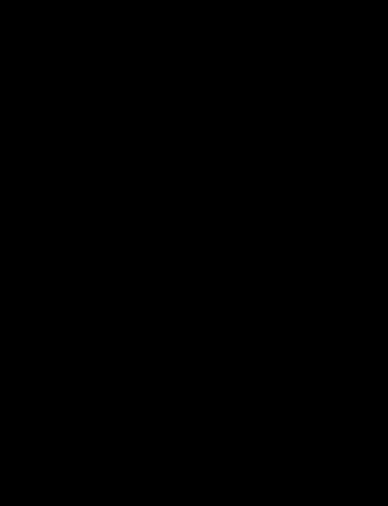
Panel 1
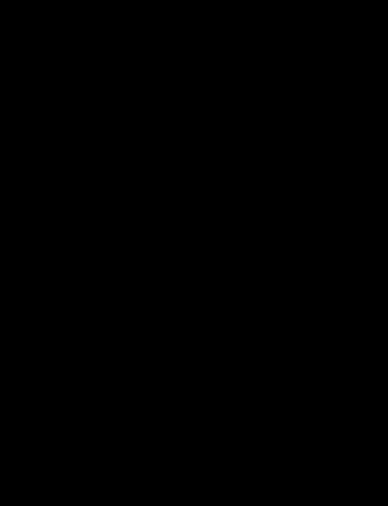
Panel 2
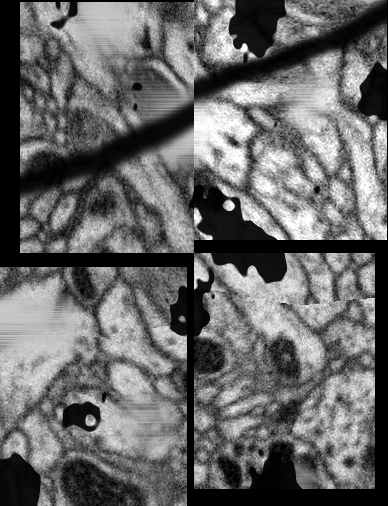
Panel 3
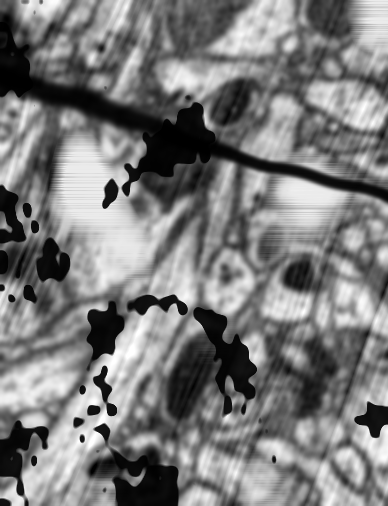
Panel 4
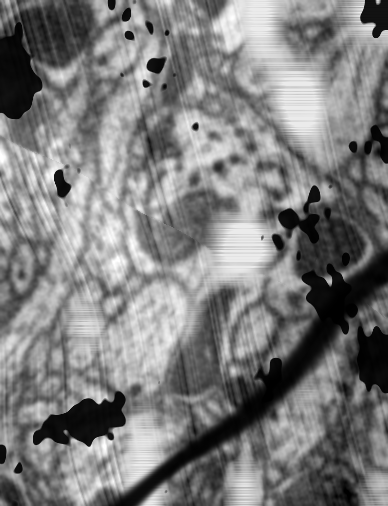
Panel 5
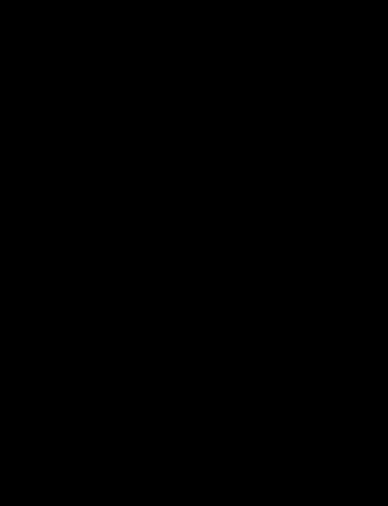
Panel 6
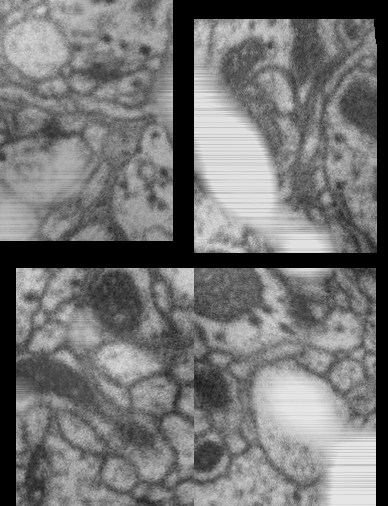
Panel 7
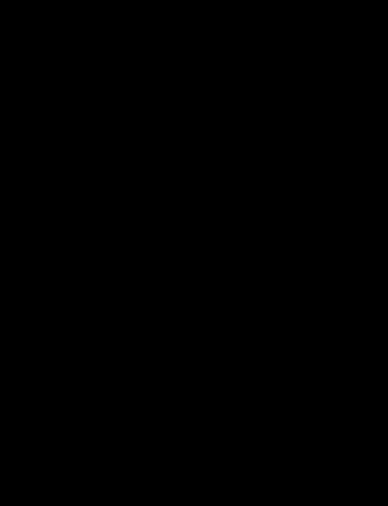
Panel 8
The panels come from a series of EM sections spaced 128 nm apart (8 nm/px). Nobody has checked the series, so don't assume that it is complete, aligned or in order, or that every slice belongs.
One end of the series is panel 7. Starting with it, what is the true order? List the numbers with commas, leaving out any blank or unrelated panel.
7, 5, 3, 4

